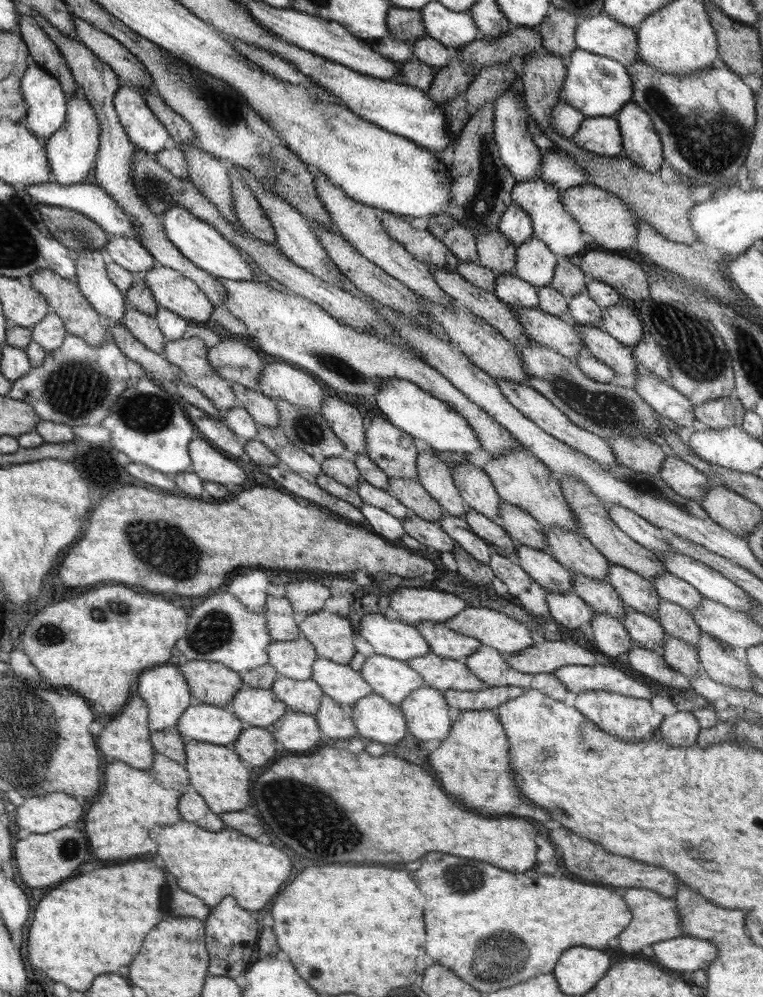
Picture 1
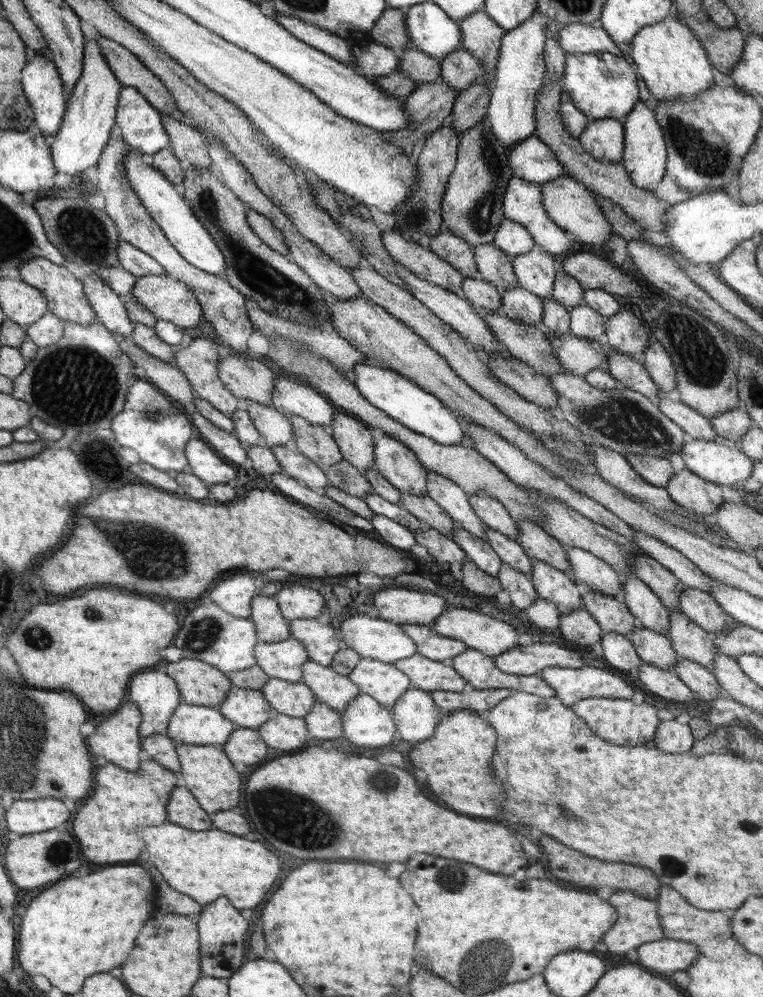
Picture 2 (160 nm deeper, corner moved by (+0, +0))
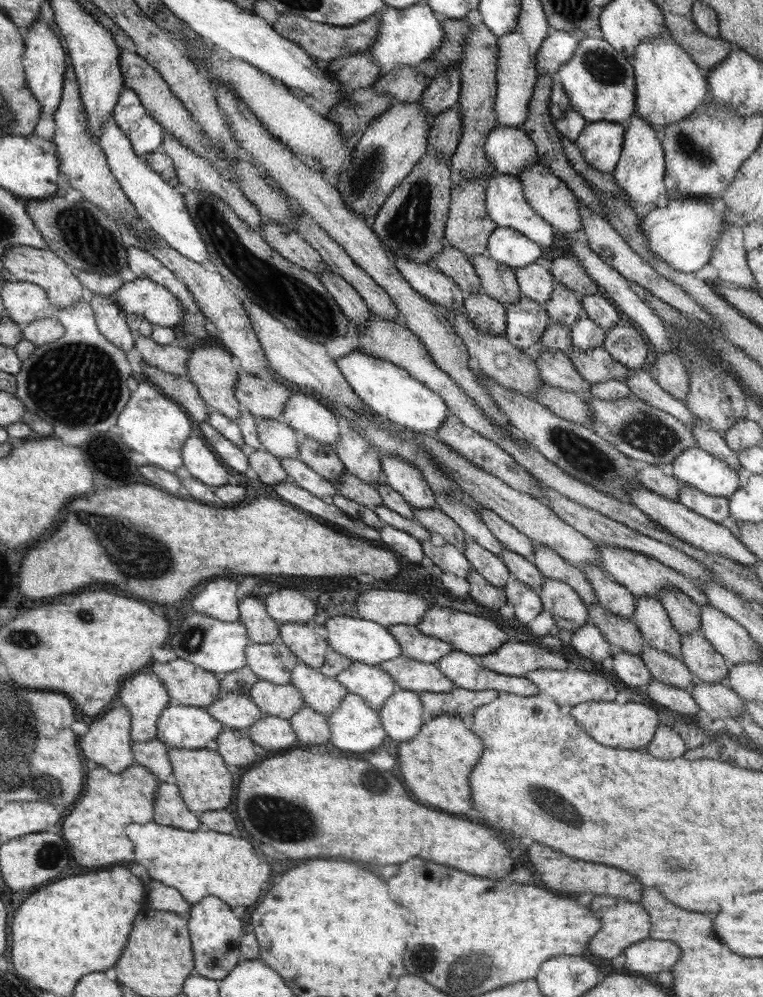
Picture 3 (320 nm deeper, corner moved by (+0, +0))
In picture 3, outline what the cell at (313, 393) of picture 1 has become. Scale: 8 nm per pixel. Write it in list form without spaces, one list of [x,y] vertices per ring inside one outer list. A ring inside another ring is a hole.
[[[292,391],[290,400],[287,401],[286,408],[283,410],[280,420],[293,427],[297,432],[302,432],[307,438],[314,438],[316,442],[333,445],[338,441],[338,422],[343,422],[334,418],[334,414],[326,408],[326,404],[322,403],[317,396],[311,392],[296,393]]]

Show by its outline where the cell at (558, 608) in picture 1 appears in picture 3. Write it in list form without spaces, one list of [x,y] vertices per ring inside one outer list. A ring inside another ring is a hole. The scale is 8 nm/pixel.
[[[589,622],[573,631],[571,645],[580,656],[592,662],[602,662],[604,658],[616,654],[618,649],[612,646],[602,632]]]

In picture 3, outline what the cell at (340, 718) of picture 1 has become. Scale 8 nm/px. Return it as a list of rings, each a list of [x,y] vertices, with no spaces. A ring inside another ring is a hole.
[[[304,706],[294,717],[289,718],[301,746],[304,744],[328,744],[330,727],[328,715],[318,714],[311,707]]]

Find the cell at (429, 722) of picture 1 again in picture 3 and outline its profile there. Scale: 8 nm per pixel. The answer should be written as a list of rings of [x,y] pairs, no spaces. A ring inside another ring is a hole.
[[[397,690],[379,708],[387,735],[396,741],[412,741],[427,721],[423,701],[412,690]]]

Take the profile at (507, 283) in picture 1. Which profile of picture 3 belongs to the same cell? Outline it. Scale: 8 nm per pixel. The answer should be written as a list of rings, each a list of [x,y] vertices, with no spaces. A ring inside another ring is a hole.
[[[524,296],[518,302],[506,304],[506,338],[521,351],[540,342],[547,328],[553,324],[553,318],[547,309],[538,302]]]

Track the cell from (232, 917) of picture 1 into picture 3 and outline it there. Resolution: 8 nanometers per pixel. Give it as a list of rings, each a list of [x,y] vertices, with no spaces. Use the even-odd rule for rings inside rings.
[[[206,897],[193,904],[188,914],[188,927],[194,948],[196,975],[222,981],[235,969],[240,958],[240,938],[244,938],[244,922],[234,916],[227,902],[218,897]]]

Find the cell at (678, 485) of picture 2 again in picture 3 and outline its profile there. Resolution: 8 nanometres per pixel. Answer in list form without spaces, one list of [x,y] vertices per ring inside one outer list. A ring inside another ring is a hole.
[[[680,482],[679,488],[678,503],[696,512],[696,514],[701,514],[704,518],[709,518],[712,522],[733,529],[734,523],[730,519],[728,497],[706,495],[682,482]]]

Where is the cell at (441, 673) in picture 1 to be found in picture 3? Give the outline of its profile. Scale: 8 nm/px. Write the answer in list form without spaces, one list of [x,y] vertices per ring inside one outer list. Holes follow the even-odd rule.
[[[400,656],[379,664],[392,678],[398,688],[417,693],[447,693],[456,688],[455,683],[435,663],[418,662]]]

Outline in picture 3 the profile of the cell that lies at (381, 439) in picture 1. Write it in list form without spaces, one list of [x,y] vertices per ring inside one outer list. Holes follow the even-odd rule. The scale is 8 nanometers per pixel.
[[[381,455],[383,472],[387,476],[386,485],[396,490],[413,508],[439,508],[435,494],[428,487],[422,471],[396,455]]]

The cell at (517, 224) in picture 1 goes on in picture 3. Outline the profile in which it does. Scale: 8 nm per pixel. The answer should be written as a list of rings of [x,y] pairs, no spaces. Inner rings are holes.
[[[496,227],[488,237],[486,254],[512,270],[524,269],[541,258],[540,247],[519,230]]]

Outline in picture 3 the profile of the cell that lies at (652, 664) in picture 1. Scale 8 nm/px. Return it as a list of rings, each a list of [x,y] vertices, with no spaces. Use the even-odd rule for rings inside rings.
[[[656,679],[651,680],[647,686],[648,696],[656,704],[660,704],[672,712],[679,712],[684,716],[694,716],[700,709],[694,697],[684,688],[676,688]]]

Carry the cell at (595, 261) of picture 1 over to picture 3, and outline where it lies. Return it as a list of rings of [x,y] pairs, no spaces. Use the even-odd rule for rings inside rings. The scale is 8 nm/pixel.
[[[556,258],[556,260],[552,260],[550,270],[555,277],[556,283],[574,292],[579,299],[598,292],[599,286],[590,278],[587,270],[582,267],[582,263],[578,263],[576,258],[574,260]]]

